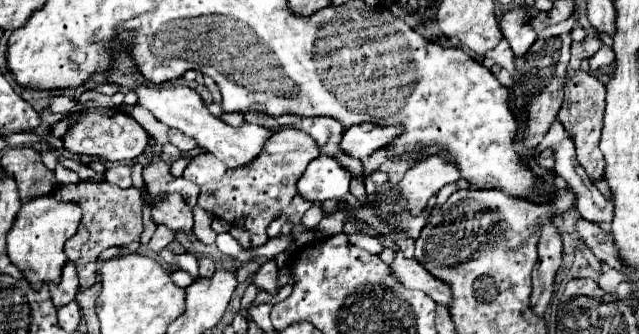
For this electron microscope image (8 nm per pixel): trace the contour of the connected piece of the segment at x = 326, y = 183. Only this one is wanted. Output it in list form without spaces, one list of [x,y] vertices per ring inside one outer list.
[[[320,155],[308,165],[306,173],[298,181],[298,191],[312,203],[342,199],[350,189],[350,179],[352,175],[346,167],[328,155]]]

